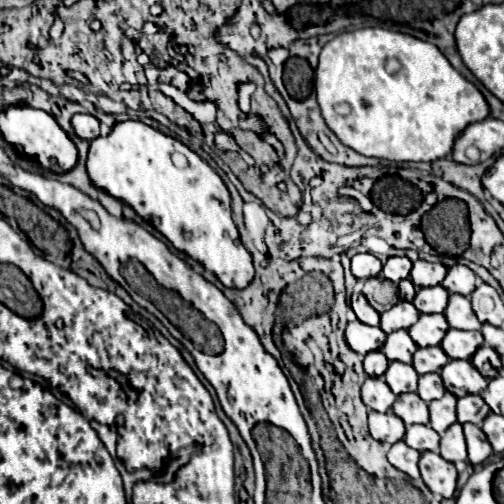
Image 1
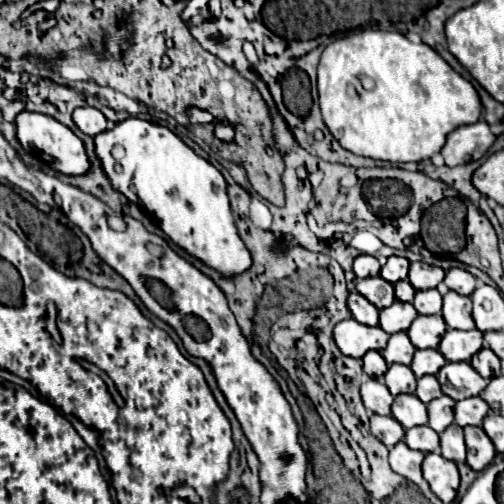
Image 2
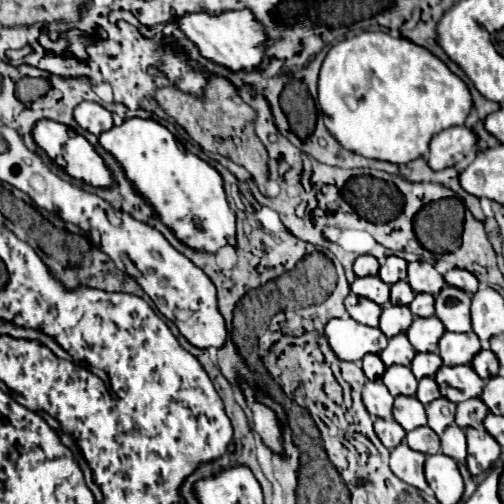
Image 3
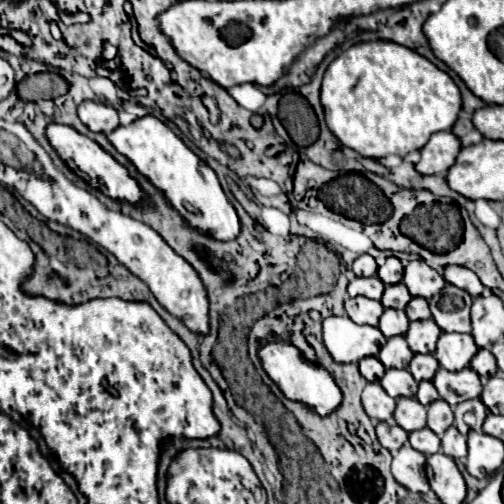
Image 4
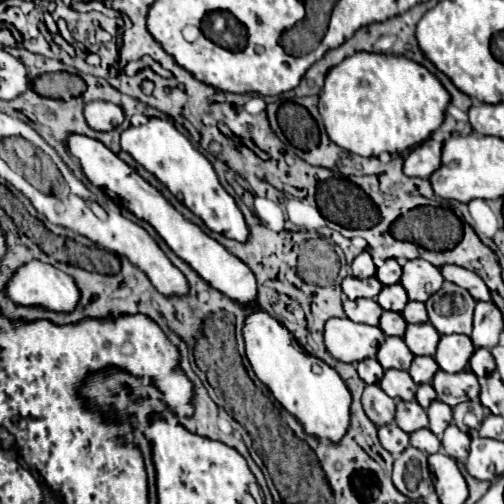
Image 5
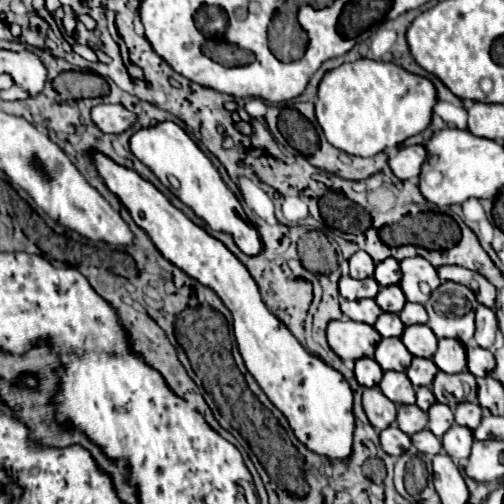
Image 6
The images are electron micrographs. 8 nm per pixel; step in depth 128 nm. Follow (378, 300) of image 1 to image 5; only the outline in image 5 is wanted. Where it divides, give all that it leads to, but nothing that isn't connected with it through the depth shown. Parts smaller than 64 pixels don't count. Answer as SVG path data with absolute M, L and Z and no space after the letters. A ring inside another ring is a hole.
M346 276L342 280L342 292L350 298L376 298L378 292L382 290L382 284L378 282L378 278L354 278L354 276Z

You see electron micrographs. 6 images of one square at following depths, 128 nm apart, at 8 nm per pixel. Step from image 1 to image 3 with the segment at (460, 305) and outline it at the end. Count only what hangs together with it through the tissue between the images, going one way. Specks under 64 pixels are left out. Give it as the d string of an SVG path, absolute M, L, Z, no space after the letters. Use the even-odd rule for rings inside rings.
M444 286L436 294L436 316L448 332L470 332L470 296L454 286Z

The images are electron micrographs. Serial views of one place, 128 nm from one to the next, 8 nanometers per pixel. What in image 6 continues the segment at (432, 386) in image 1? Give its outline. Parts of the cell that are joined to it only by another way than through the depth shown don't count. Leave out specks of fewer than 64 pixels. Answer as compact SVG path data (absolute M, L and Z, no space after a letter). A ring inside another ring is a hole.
M422 386L422 388L416 390L416 404L418 404L424 412L428 412L428 408L430 408L434 402L436 402L436 398L432 396L432 390L430 390L430 388Z

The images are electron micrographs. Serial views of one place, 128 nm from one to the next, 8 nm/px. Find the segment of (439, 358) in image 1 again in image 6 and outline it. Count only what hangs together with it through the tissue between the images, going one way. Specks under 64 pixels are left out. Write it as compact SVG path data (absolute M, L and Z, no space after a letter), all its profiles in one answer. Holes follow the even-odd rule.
M414 358L406 374L408 374L410 382L418 388L418 386L430 386L434 376L436 376L436 372L438 372L438 368L436 368L436 364L432 360Z

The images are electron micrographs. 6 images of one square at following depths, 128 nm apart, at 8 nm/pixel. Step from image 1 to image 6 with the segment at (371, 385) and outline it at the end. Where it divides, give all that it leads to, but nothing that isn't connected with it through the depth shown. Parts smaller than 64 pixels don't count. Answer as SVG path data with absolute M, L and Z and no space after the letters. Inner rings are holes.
M378 386L364 390L362 404L364 404L364 412L376 432L382 432L384 428L388 428L396 422L396 404L388 404L388 400L384 400L384 396L380 396Z

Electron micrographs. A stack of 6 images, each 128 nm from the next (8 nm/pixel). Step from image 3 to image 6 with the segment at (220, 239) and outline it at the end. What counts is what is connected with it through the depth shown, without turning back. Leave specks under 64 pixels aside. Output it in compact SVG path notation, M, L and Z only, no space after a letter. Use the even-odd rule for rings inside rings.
M162 122L158 126L142 128L130 138L130 148L134 156L146 164L158 178L174 178L176 184L170 186L176 198L180 198L186 206L194 210L198 218L202 218L212 230L232 234L236 246L246 256L258 256L264 248L256 228L248 220L234 192L224 184L220 172L214 168L210 158L196 146L196 142L174 122Z

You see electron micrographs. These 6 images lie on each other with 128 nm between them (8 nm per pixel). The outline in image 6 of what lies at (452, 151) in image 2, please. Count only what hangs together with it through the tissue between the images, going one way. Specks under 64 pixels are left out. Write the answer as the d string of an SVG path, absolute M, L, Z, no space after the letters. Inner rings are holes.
M402 146L388 158L388 166L400 180L414 180L420 174L420 166L426 160L424 146Z

